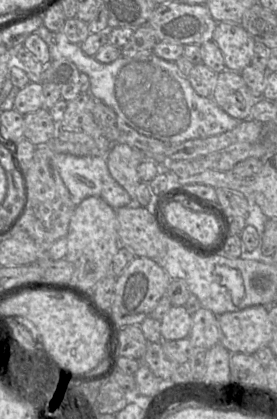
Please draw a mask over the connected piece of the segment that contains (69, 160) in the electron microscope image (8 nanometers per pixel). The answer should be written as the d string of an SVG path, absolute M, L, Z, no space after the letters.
M54 155L58 169L74 204L96 196L118 210L132 204L129 193L111 176L105 156Z

